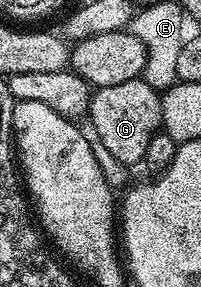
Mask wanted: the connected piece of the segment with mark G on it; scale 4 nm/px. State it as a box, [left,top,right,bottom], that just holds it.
[87,78,164,164]

